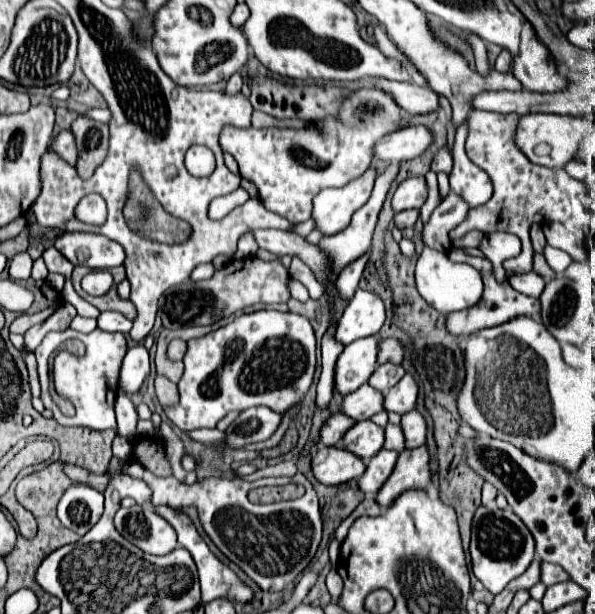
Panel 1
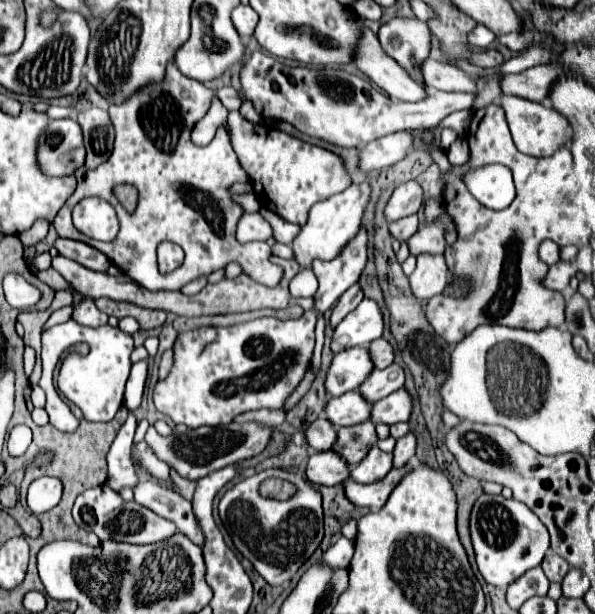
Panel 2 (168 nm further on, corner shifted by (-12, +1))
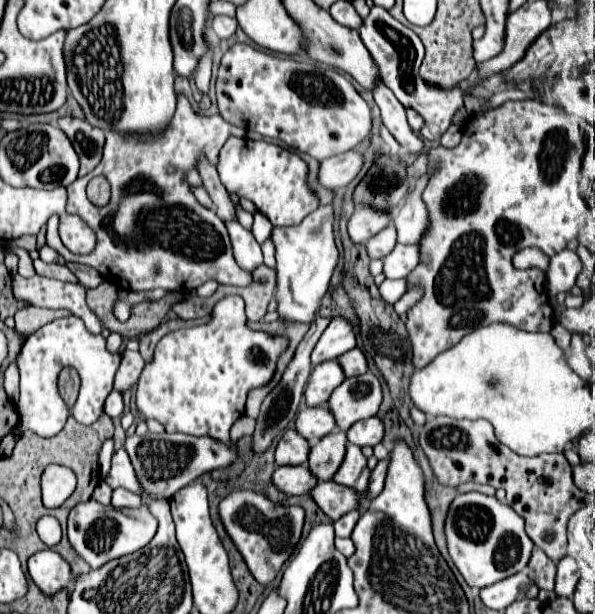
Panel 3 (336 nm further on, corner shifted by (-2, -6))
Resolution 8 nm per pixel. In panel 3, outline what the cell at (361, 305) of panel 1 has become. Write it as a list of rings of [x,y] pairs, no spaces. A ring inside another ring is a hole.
[[[334,317],[312,351],[312,357],[310,357],[312,365],[336,359],[354,347],[356,347],[356,337],[354,337],[352,325],[342,317]]]

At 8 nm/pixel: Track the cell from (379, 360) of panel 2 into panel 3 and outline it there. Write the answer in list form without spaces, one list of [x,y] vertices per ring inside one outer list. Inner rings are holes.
[[[352,349],[352,351],[344,353],[342,357],[338,357],[338,363],[342,365],[342,371],[346,377],[358,377],[358,375],[368,371],[366,357],[360,349]]]

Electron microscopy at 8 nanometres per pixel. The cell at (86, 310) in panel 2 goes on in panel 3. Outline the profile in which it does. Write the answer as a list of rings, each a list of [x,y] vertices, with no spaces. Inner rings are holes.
[[[14,275],[12,289],[18,301],[26,301],[34,307],[44,309],[70,309],[72,315],[84,321],[90,333],[102,331],[100,319],[86,305],[86,289],[78,283],[62,283],[40,275],[34,275],[30,279]]]

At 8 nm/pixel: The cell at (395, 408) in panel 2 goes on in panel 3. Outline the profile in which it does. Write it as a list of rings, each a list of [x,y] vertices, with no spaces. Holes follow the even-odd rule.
[[[370,417],[364,421],[358,421],[350,427],[348,431],[348,441],[352,441],[358,447],[374,447],[376,443],[382,441],[384,435],[384,425],[378,417]]]

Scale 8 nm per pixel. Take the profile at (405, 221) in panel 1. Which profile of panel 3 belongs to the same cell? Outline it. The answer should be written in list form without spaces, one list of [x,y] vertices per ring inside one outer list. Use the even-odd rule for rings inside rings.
[[[388,225],[366,243],[366,253],[370,259],[384,259],[394,249],[394,245],[396,245],[396,229],[394,225]]]

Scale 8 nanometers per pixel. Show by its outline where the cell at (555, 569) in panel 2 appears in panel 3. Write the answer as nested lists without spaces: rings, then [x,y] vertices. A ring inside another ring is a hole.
[[[534,547],[532,557],[528,561],[528,575],[540,589],[554,589],[556,581],[556,563],[538,547]]]

